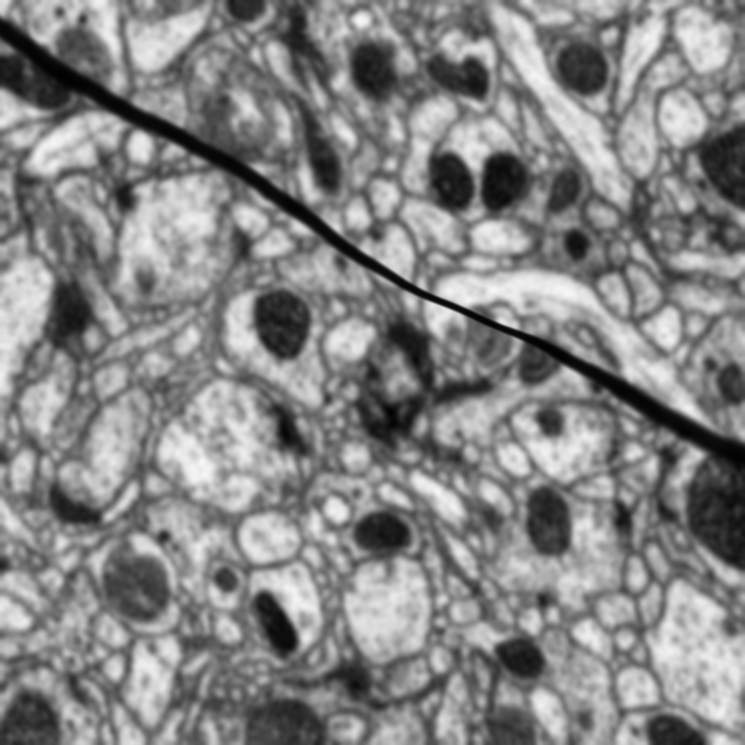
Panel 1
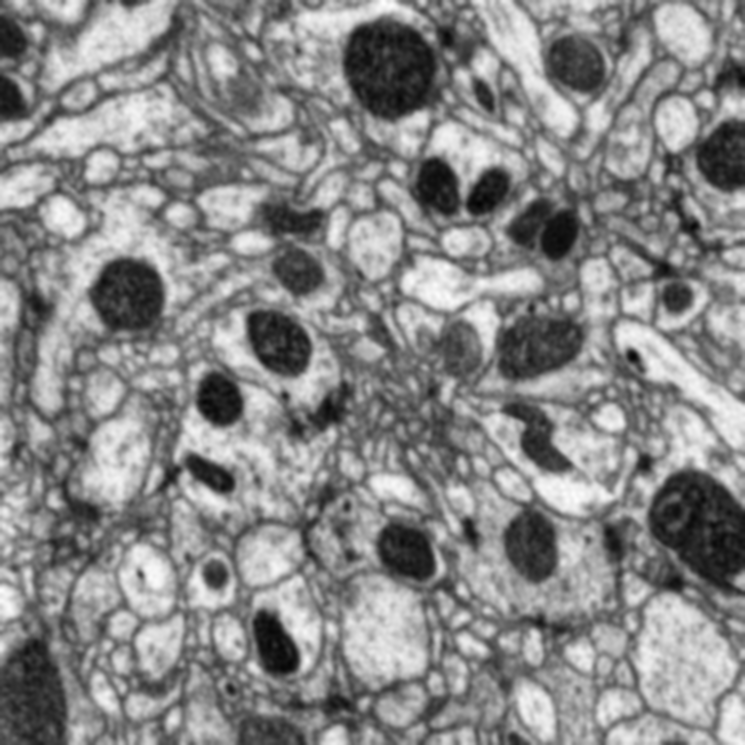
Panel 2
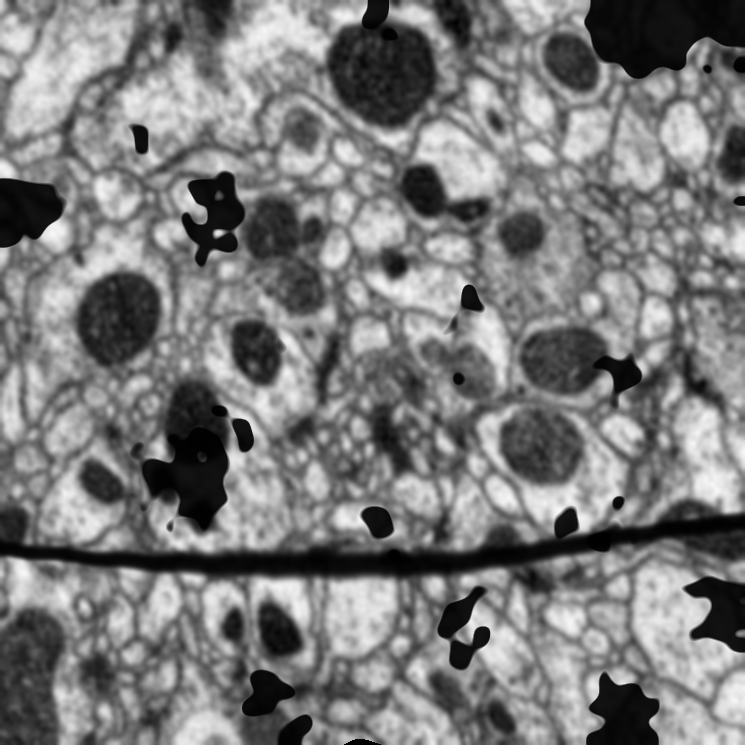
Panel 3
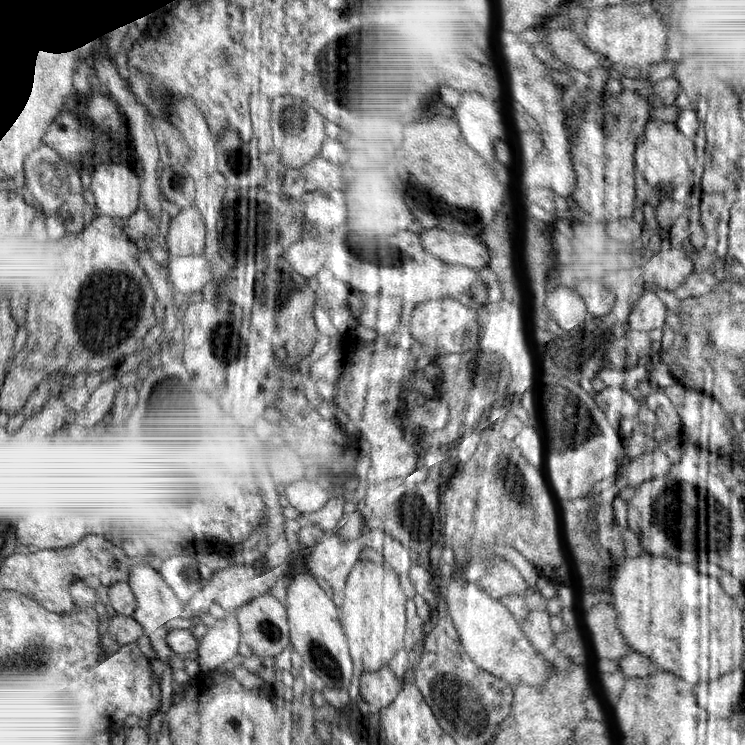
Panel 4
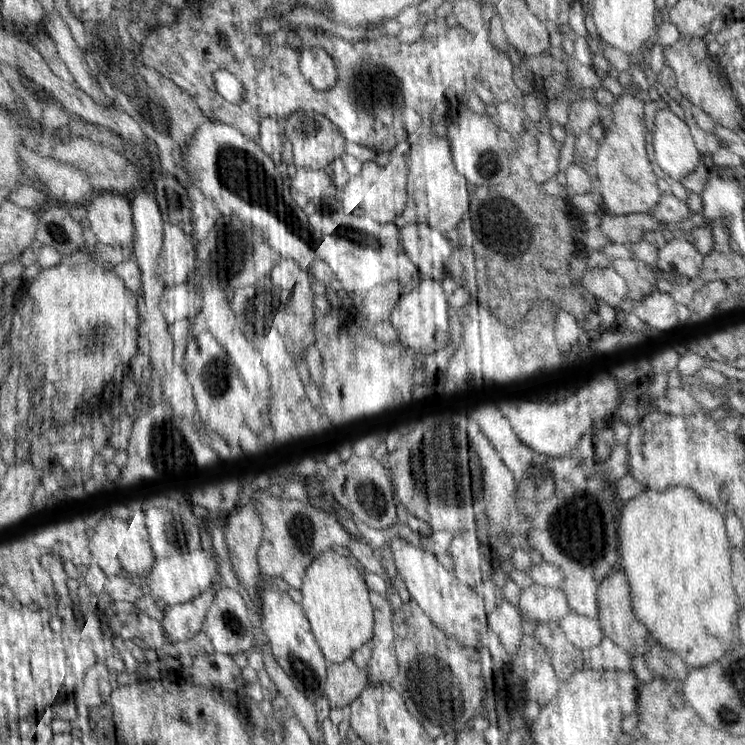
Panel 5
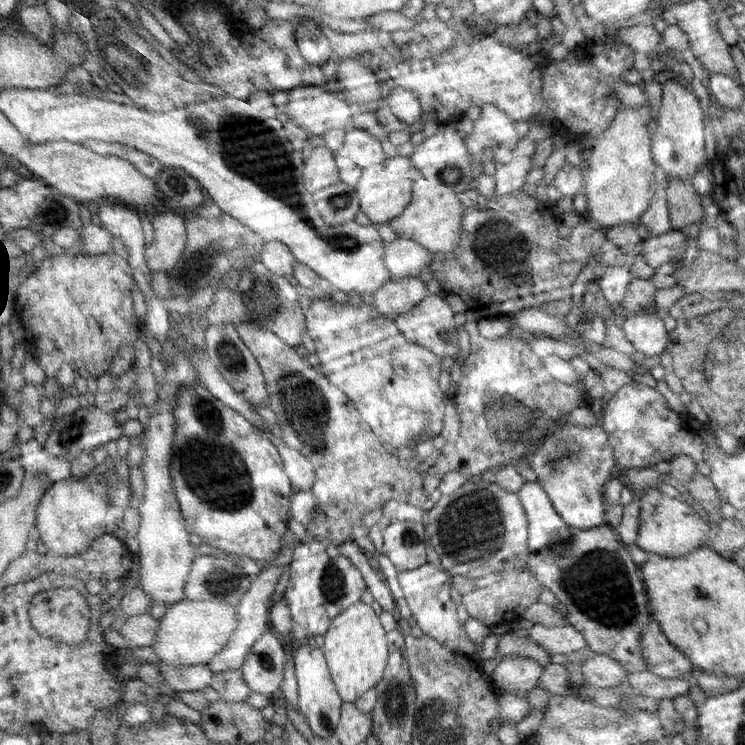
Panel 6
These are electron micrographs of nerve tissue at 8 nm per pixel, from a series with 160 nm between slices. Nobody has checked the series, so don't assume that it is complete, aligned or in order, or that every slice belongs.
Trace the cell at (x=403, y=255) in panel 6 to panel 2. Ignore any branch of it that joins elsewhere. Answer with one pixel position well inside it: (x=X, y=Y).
(x=471, y=243)

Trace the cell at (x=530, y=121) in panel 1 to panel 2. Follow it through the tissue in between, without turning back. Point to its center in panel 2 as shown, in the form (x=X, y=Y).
(x=547, y=155)

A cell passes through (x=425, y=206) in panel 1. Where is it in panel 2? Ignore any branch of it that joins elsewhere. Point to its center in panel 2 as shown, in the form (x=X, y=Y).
(x=391, y=195)

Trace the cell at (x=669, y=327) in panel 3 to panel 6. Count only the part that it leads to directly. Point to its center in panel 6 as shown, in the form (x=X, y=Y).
(x=645, y=331)

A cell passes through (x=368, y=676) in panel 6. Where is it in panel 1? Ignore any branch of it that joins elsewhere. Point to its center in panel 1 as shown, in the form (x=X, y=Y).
(x=388, y=601)

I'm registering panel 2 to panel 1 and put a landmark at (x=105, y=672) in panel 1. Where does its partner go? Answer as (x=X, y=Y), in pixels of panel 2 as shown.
(x=107, y=666)

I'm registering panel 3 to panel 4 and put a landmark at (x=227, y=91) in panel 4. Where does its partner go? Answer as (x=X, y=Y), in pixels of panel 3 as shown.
(x=233, y=90)

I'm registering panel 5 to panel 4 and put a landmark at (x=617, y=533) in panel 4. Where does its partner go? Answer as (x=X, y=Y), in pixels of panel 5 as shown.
(x=624, y=477)

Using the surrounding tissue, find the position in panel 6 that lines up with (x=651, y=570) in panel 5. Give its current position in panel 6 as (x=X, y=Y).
(x=681, y=621)

